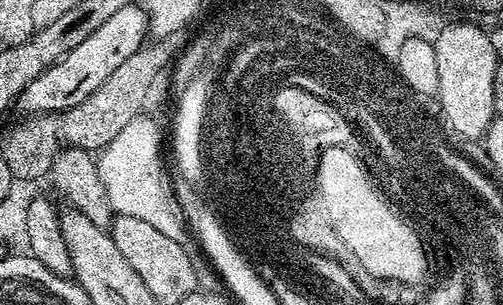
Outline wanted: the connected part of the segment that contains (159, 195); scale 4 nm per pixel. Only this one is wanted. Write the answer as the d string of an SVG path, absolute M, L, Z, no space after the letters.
M131 126L126 132L121 131L121 135L117 135L117 139L113 139L113 143L98 154L101 183L105 183L109 203L116 214L133 215L133 219L150 223L168 239L180 239L179 226L184 225L185 215L176 197L173 177L167 174L163 166L159 145L161 138L154 127Z

